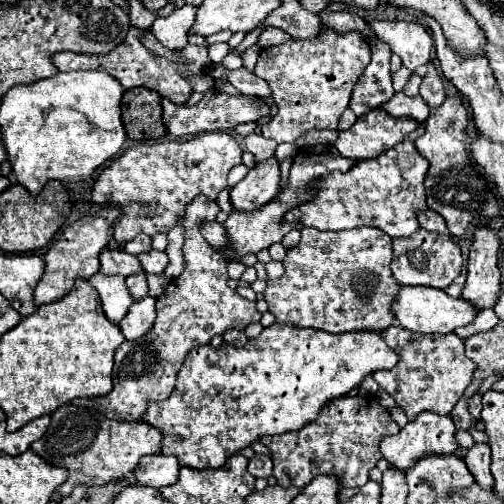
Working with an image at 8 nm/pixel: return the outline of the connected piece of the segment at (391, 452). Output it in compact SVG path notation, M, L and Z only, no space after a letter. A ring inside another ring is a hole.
M421 412L417 416L417 420L409 422L397 436L387 436L381 440L381 452L385 456L385 460L405 472L407 468L411 468L421 456L425 456L425 452L433 452L433 454L453 454L457 450L457 442L455 442L455 426L453 420L449 416L441 416L435 412Z

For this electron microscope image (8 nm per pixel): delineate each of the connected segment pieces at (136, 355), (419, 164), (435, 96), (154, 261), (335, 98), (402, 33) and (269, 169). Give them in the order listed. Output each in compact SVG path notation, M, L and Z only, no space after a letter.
M197 196L187 204L187 214L183 220L185 228L185 270L179 278L171 280L165 292L157 298L157 320L151 332L147 332L147 342L123 342L115 350L113 366L113 390L101 398L93 398L91 404L111 420L137 422L147 410L147 402L165 400L175 388L175 376L183 366L185 356L191 348L199 344L209 344L217 334L229 328L243 330L251 322L259 322L261 314L255 302L245 300L227 286L227 258L213 250L199 232L203 220L215 220L219 214L215 200L207 196Z
M399 142L391 152L383 152L383 156L377 156L375 160L361 160L357 162L349 172L329 172L323 174L323 178L317 178L311 184L311 190L315 190L315 196L293 210L287 212L284 216L286 222L301 222L303 226L315 226L319 230L347 230L355 226L375 226L389 234L391 238L397 236L411 236L419 230L419 223L415 212L425 210L425 174L427 174L429 162L417 152L413 142Z
M429 64L429 72L421 82L421 92L419 94L421 94L421 98L427 102L427 106L431 110L439 108L443 104L443 100L445 100L441 76L439 76L439 72L437 72L437 68L433 64Z
M151 250L151 252L145 252L145 254L139 254L137 256L143 270L147 274L163 274L165 266L169 264L169 258L165 252L159 252L159 250Z
M323 28L317 38L291 38L287 44L261 50L255 64L255 76L269 84L271 96L279 108L277 116L261 126L263 137L281 144L295 142L301 134L313 128L337 130L339 118L349 106L351 90L369 62L371 48L367 40L355 30L339 34L331 28Z
M367 20L369 28L375 32L377 38L385 40L393 54L403 60L403 66L415 70L421 64L429 62L433 40L425 26L417 22L379 22Z
M269 158L255 164L249 174L231 188L231 204L237 212L253 212L275 198L279 190L279 162Z

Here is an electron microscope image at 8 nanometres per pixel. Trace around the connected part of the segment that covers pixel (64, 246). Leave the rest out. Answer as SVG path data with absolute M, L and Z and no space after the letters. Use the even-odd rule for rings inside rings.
M109 206L109 208L101 208L93 216L79 218L77 222L73 222L71 226L67 226L63 230L59 240L49 246L47 256L43 258L45 272L43 272L43 276L37 282L35 292L33 292L33 296L35 296L33 300L37 304L49 304L49 302L59 300L61 296L65 296L73 288L75 278L89 278L89 276L99 272L99 254L107 246L107 234L117 218L119 218L119 210Z

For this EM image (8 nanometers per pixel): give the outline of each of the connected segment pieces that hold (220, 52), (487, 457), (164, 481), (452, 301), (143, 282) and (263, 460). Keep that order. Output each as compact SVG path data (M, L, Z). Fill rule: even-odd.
M211 44L211 46L207 46L207 52L209 52L209 60L219 64L229 54L229 46L227 44Z
M475 442L467 454L465 454L465 462L469 472L473 474L473 478L483 486L483 488L491 488L495 484L489 464L491 464L491 448L489 444L479 444Z
M151 454L143 456L139 460L139 466L135 468L135 478L137 486L151 486L151 488L163 488L171 486L177 482L179 476L179 464L175 456L165 456L165 454Z
M407 286L399 288L391 312L395 322L399 322L399 326L419 334L449 334L455 328L473 322L473 318L477 316L475 306L465 302L463 298L451 298L443 290L435 288L407 288Z
M139 272L131 278L127 278L127 288L133 292L135 300L145 298L147 296L147 276L145 276L145 272Z
M255 454L255 456L249 460L249 472L251 472L255 478L269 478L269 476L271 476L271 470L273 470L273 462L271 462L269 456Z

